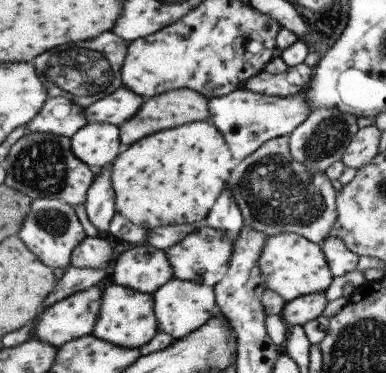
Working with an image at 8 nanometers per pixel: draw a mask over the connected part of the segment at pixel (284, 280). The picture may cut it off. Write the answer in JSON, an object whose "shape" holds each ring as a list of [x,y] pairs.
{"shape":[[[297,233],[269,237],[260,258],[260,269],[267,288],[277,291],[287,302],[303,295],[334,293],[329,286],[335,281],[335,276],[329,268],[322,245]]]}

